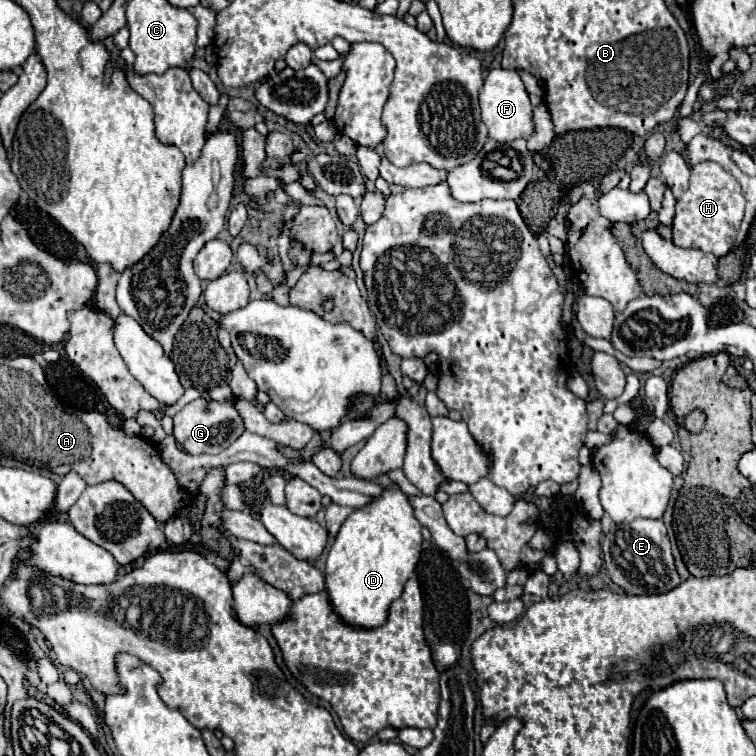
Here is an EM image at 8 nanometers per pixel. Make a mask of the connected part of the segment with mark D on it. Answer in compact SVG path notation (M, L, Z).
M397 484L383 488L383 492L377 498L373 498L369 504L353 510L343 522L327 558L325 586L329 592L329 600L333 604L333 610L349 624L363 626L363 628L381 626L387 620L389 604L403 594L405 582L409 580L409 576L413 574L419 562L421 544L423 544L421 524L415 518L415 510L407 494Z

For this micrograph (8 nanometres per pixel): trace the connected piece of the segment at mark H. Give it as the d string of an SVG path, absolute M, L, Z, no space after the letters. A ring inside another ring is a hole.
M701 162L691 168L691 184L675 204L673 244L679 248L697 248L717 258L733 250L745 210L745 198L739 182L715 162Z

